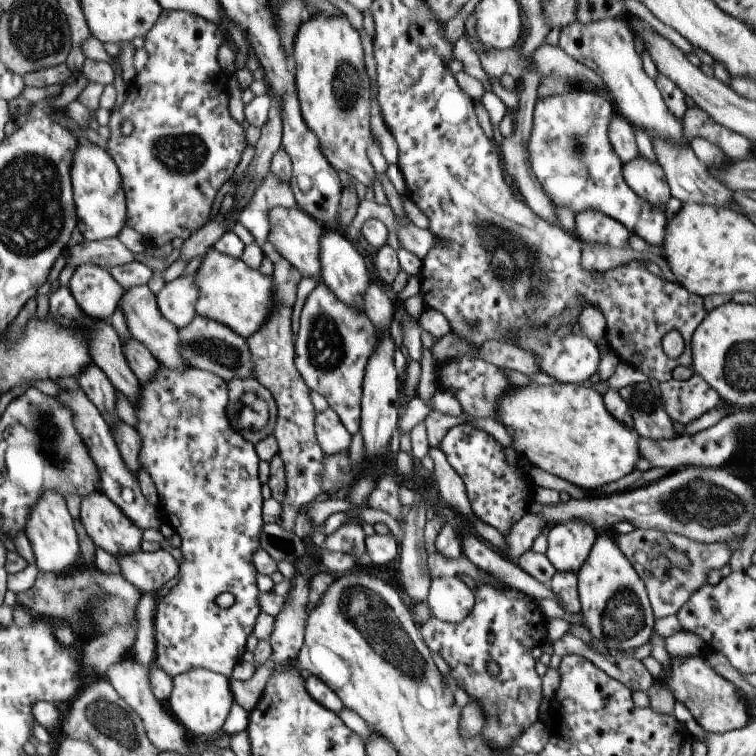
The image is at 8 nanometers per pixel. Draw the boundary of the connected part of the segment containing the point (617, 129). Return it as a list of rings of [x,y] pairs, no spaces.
[[[614,112],[609,119],[607,138],[613,147],[613,152],[620,158],[622,163],[629,162],[638,155],[635,139],[633,138],[634,127],[623,116]]]

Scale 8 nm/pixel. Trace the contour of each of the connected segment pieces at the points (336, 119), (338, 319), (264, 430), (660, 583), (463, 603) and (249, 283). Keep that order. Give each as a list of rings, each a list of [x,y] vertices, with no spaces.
[[[316,10],[314,15],[300,22],[294,36],[291,58],[294,64],[294,81],[301,116],[305,124],[318,138],[321,154],[336,170],[344,170],[350,178],[361,182],[366,188],[372,187],[375,172],[366,157],[366,146],[370,141],[370,86],[369,78],[363,67],[363,51],[357,31],[345,19],[345,16],[324,16]]]
[[[317,282],[303,302],[297,326],[294,367],[301,380],[325,398],[350,435],[357,433],[364,368],[376,341],[372,322],[360,308],[341,302],[328,286]]]
[[[251,375],[227,383],[230,425],[237,427],[252,445],[272,434],[276,404],[271,393]]]
[[[634,529],[625,534],[614,533],[617,548],[631,563],[633,570],[645,585],[654,620],[676,614],[689,595],[705,583],[707,570],[725,566],[741,540],[703,544],[683,535],[655,529]]]
[[[457,576],[430,579],[426,603],[430,616],[459,624],[475,604],[474,594]]]
[[[214,248],[207,249],[194,272],[194,280],[198,290],[194,304],[197,316],[224,324],[241,338],[253,334],[267,320],[273,306],[270,277],[262,276],[240,258],[218,253]]]

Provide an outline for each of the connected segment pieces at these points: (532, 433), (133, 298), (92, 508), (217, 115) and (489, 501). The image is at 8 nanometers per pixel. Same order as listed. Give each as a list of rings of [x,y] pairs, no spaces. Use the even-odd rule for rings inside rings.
[[[511,384],[497,398],[494,416],[503,424],[518,457],[586,493],[629,474],[640,457],[637,434],[607,412],[599,393],[582,384]]]
[[[135,285],[125,289],[118,302],[129,334],[143,343],[143,346],[153,355],[158,364],[170,369],[185,366],[178,353],[177,329],[170,325],[158,311],[154,294],[147,285]]]
[[[100,489],[84,494],[80,498],[79,520],[84,526],[85,532],[91,537],[96,547],[102,548],[112,556],[127,554],[140,549],[141,530],[120,511],[120,508],[107,498]]]
[[[162,10],[157,22],[155,22],[142,39],[144,40],[143,48],[146,50],[147,60],[145,66],[136,73],[133,84],[127,90],[125,102],[123,102],[121,107],[117,107],[116,109],[112,108],[110,110],[108,123],[106,124],[109,129],[109,138],[106,140],[106,151],[113,159],[121,177],[126,206],[124,226],[133,228],[137,234],[141,234],[145,246],[151,248],[159,247],[165,244],[165,242],[171,242],[173,238],[181,238],[181,240],[184,241],[198,228],[206,224],[205,222],[208,220],[207,216],[209,216],[209,212],[211,212],[213,198],[215,198],[215,194],[217,194],[217,190],[219,190],[223,182],[229,179],[233,174],[233,169],[237,166],[239,158],[241,158],[241,153],[246,147],[246,142],[243,127],[231,118],[229,110],[227,109],[227,81],[230,75],[225,74],[217,64],[217,48],[219,48],[219,45],[228,42],[222,26],[185,11]],[[122,120],[129,120],[133,127],[132,132],[127,136],[123,136],[119,131],[119,124]]]
[[[462,424],[451,427],[439,441],[438,447],[443,452],[449,466],[463,481],[466,497],[474,516],[481,520],[483,524],[495,527],[501,535],[506,535],[509,527],[527,512],[527,508],[533,500],[534,483],[531,478],[517,464],[514,468],[506,464],[503,447],[491,437],[490,432],[485,433],[485,431],[475,429],[471,425]]]

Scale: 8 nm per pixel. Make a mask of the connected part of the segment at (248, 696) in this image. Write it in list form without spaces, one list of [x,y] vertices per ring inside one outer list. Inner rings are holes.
[[[267,659],[261,666],[255,667],[251,678],[246,681],[228,679],[229,690],[231,691],[233,703],[237,703],[243,710],[250,711],[259,700],[263,687],[268,681],[272,671],[272,660]]]

